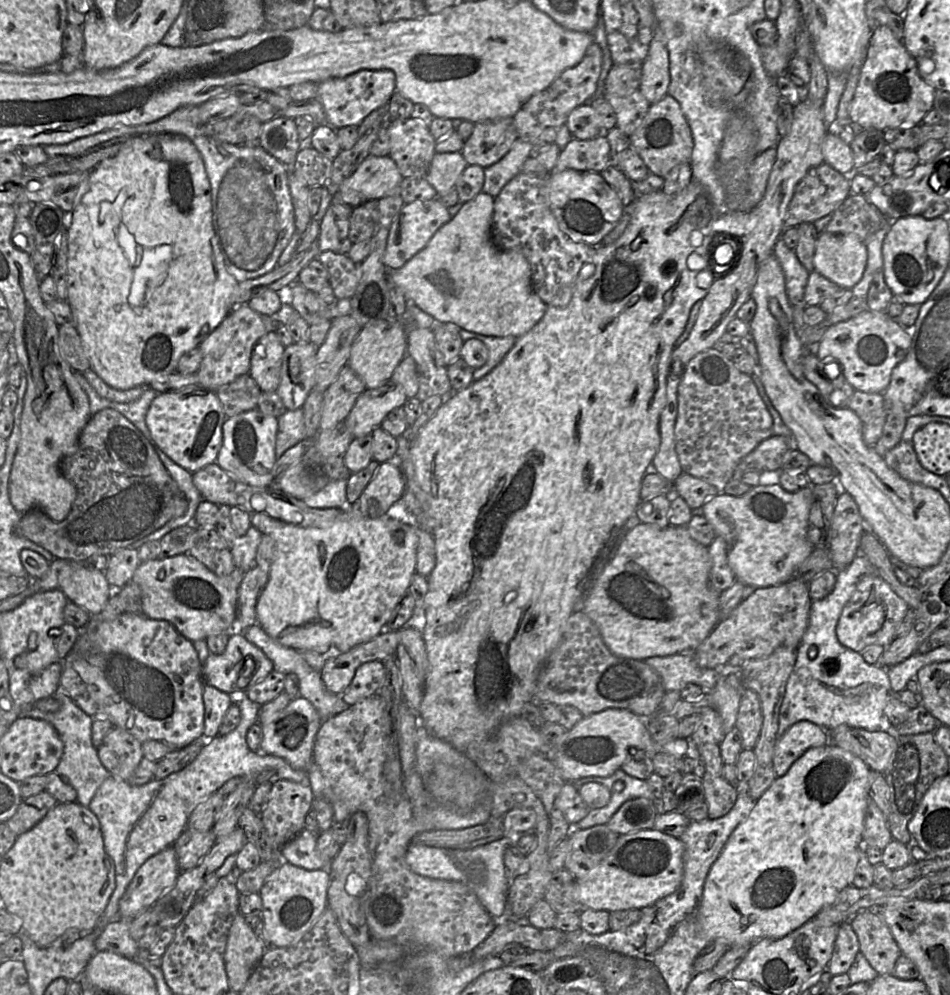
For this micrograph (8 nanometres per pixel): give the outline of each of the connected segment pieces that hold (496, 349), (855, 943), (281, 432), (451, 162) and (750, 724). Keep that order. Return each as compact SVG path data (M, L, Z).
M460 328L459 333L465 342L469 339L478 339L488 348L488 360L473 373L473 381L478 381L490 373L515 345L517 338L513 336L495 337L485 336Z
M850 922L841 923L826 970L833 976L847 973L859 951L859 941Z
M301 408L288 411L278 418L275 456L279 459L288 449L305 439L304 416Z
M461 152L435 153L425 179L436 190L438 196L447 194L464 169L468 166Z
M746 688L742 694L735 727L742 738L743 749L753 749L763 725L761 702L758 694Z

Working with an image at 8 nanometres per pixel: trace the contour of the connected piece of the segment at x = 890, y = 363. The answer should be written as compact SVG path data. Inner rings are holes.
M866 310L859 315L831 325L815 347L815 355L820 360L834 360L841 366L842 374L855 391L883 393L889 385L894 368L904 360L910 346L912 333L902 326L898 319L889 317L886 312Z

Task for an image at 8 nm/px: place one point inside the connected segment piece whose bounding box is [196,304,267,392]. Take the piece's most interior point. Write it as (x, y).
(226, 352)

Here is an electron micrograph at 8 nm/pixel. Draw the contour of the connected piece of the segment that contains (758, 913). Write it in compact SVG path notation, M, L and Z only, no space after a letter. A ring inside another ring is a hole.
M829 740L824 746L808 749L791 765L786 774L775 778L767 790L755 802L749 816L732 832L719 857L709 870L697 910L699 936L709 943L723 938L731 947L752 945L766 938L779 939L813 919L820 910L835 901L841 890L853 885L859 846L863 843L862 832L868 805L870 772L871 769L860 757L838 747Z

